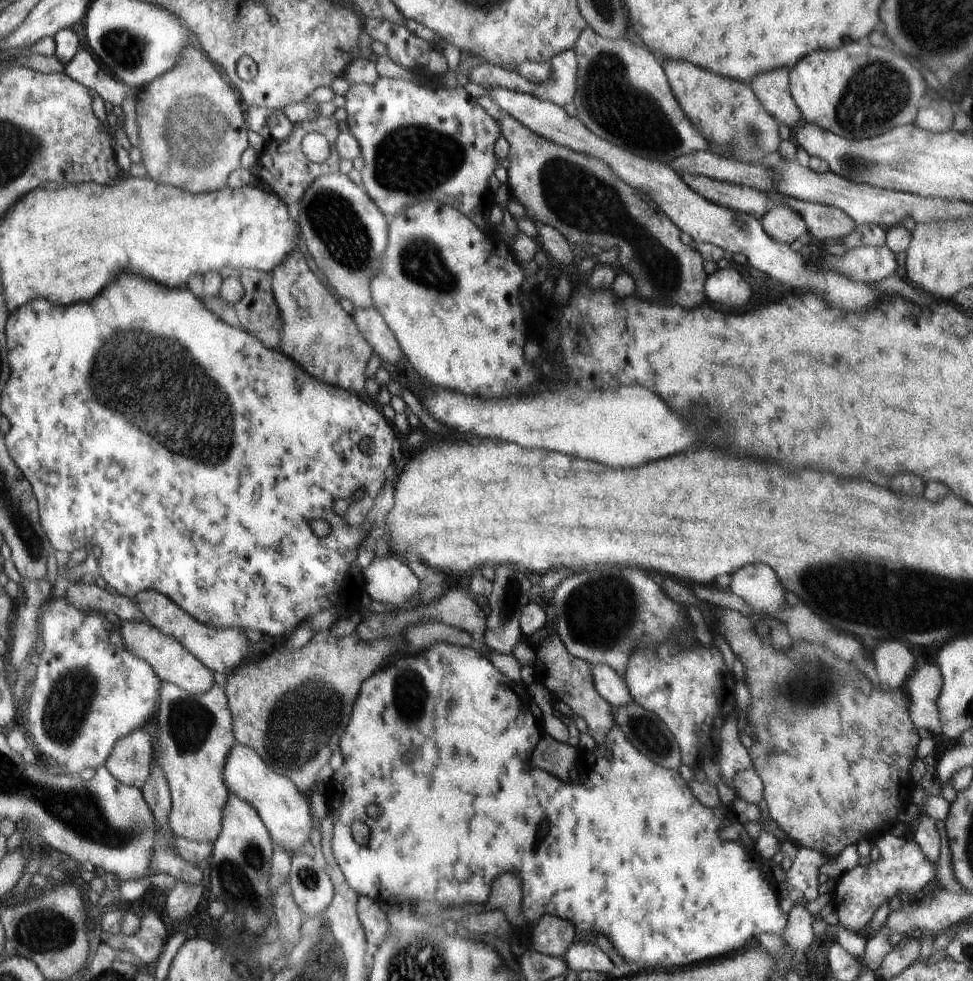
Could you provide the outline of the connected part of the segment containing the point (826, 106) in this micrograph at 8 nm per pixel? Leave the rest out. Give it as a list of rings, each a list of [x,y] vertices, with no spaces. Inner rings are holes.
[[[848,42],[832,52],[810,52],[789,72],[789,91],[800,109],[803,122],[822,127],[851,141],[872,138],[894,126],[909,125],[917,119],[918,102],[924,94],[924,76],[918,68],[906,62],[902,56],[875,46],[862,46],[860,42]]]

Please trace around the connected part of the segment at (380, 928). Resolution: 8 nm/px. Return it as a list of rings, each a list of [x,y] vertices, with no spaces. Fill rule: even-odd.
[[[364,894],[358,895],[356,912],[358,913],[358,918],[364,929],[368,944],[378,948],[378,944],[384,938],[384,934],[387,934],[389,930],[386,914],[380,910],[376,900],[366,898]]]

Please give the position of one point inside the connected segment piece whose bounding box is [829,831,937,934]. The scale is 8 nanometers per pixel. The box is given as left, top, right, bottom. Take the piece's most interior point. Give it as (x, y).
(902, 868)

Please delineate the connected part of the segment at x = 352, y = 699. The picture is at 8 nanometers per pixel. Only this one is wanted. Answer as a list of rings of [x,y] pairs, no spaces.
[[[328,630],[320,631],[319,633],[314,633],[314,635],[311,637],[311,639],[307,642],[307,644],[302,646],[300,649],[296,649],[294,651],[288,651],[285,649],[282,649],[279,651],[275,650],[271,654],[268,654],[266,656],[263,656],[263,657],[260,657],[257,659],[248,660],[248,662],[244,663],[243,665],[240,665],[236,670],[232,671],[230,674],[227,675],[226,685],[224,687],[222,687],[222,690],[224,691],[224,694],[226,695],[226,698],[227,698],[227,705],[228,705],[230,714],[232,715],[232,731],[234,733],[234,736],[235,736],[235,739],[237,740],[237,742],[240,744],[245,744],[246,746],[252,747],[260,755],[260,758],[262,758],[262,760],[264,760],[264,762],[270,768],[274,769],[279,775],[282,774],[285,777],[288,777],[294,783],[294,786],[297,786],[297,789],[303,795],[307,794],[308,790],[309,791],[313,790],[315,788],[315,783],[319,779],[318,772],[320,772],[320,770],[322,770],[322,766],[326,766],[326,764],[329,763],[330,756],[332,756],[332,752],[334,752],[335,749],[339,748],[339,740],[342,738],[342,736],[344,736],[345,730],[347,729],[354,703],[356,702],[356,699],[358,698],[358,695],[359,695],[359,688],[360,688],[360,685],[362,684],[362,681],[369,679],[370,676],[372,676],[374,674],[374,671],[376,671],[376,669],[380,668],[380,666],[382,666],[382,664],[384,664],[384,662],[386,662],[386,658],[390,658],[390,656],[394,656],[394,654],[392,654],[392,652],[394,652],[394,650],[398,650],[398,646],[396,646],[396,640],[398,640],[398,642],[400,642],[400,644],[402,644],[402,646],[404,646],[404,640],[402,639],[401,636],[398,636],[398,638],[396,638],[392,642],[389,642],[387,639],[391,639],[391,638],[385,637],[384,639],[381,639],[381,640],[376,639],[376,640],[372,640],[372,641],[361,641],[361,640],[359,640],[358,634],[354,634],[354,633],[347,637],[334,638],[334,636],[332,636]]]

